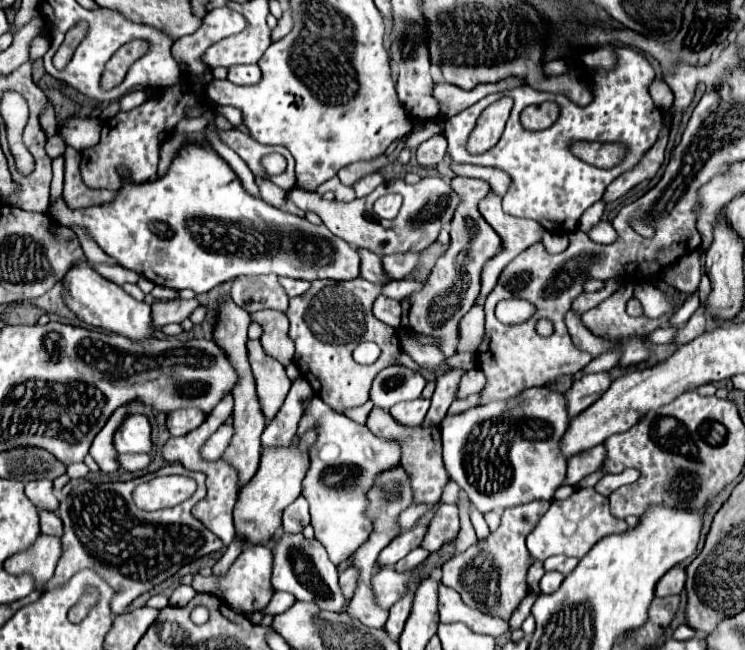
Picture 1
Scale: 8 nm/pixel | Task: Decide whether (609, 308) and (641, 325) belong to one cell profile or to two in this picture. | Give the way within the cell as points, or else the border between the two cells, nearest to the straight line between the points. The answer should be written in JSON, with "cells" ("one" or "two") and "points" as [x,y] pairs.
{"cells":"one","points":[[637,324]]}

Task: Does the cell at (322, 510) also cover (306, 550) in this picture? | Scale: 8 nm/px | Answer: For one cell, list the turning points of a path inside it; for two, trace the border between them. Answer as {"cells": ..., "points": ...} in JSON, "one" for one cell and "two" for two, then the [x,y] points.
{"cells":"two","points":[[315,538],[324,546],[324,549],[326,549],[326,551],[328,552],[330,561],[332,561],[332,563],[335,563],[337,566]]}

